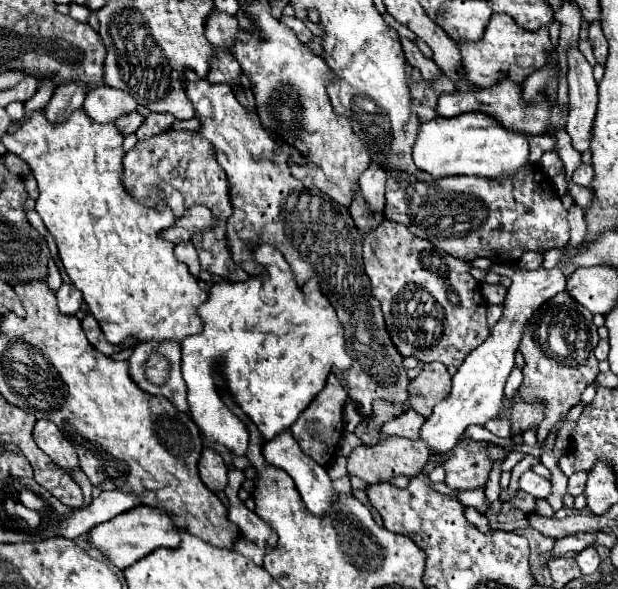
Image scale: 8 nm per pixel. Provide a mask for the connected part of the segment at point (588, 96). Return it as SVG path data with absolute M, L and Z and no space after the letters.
M573 42L567 48L567 80L569 80L569 118L567 134L571 136L571 146L579 152L587 152L591 144L591 126L597 112L597 82L593 78L593 68Z

